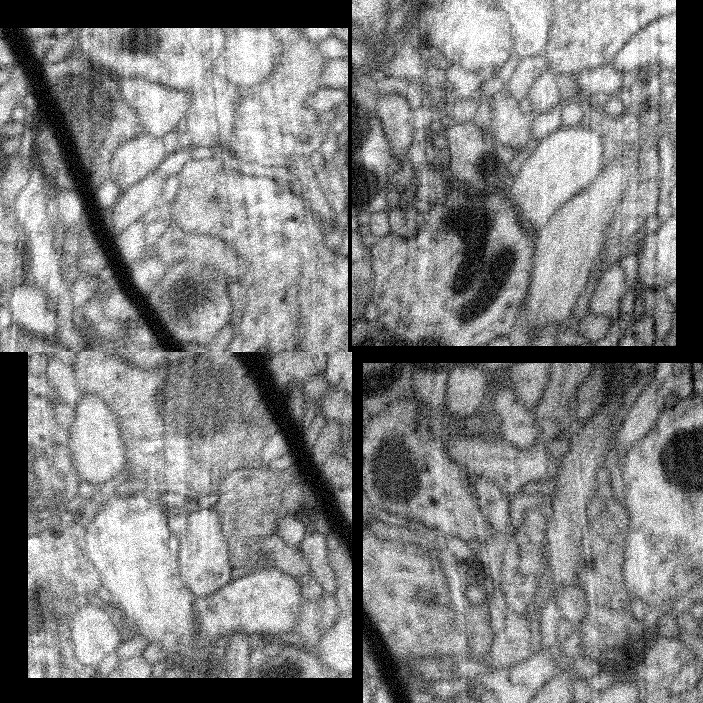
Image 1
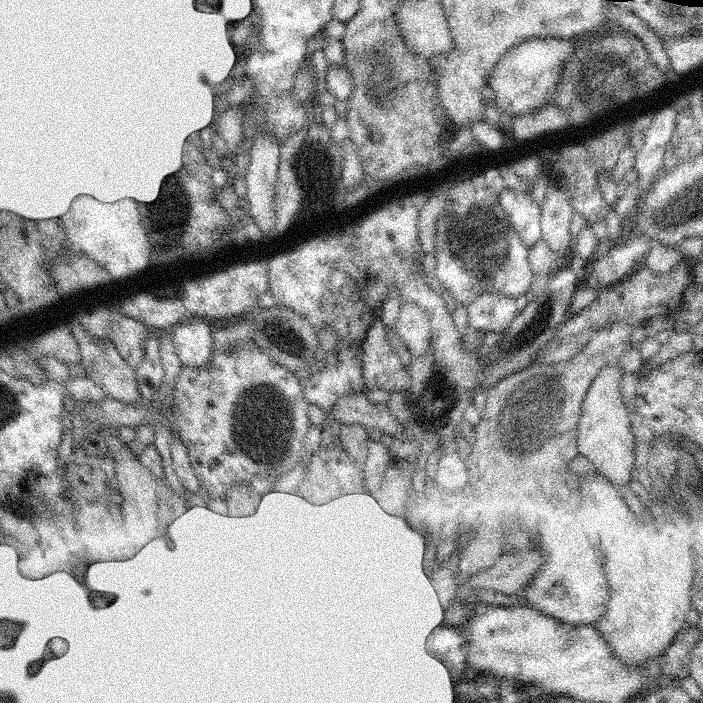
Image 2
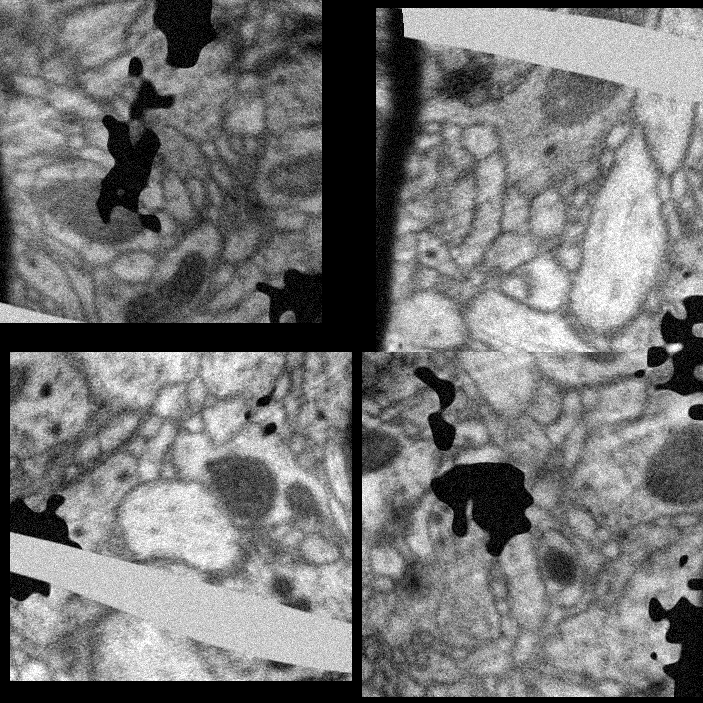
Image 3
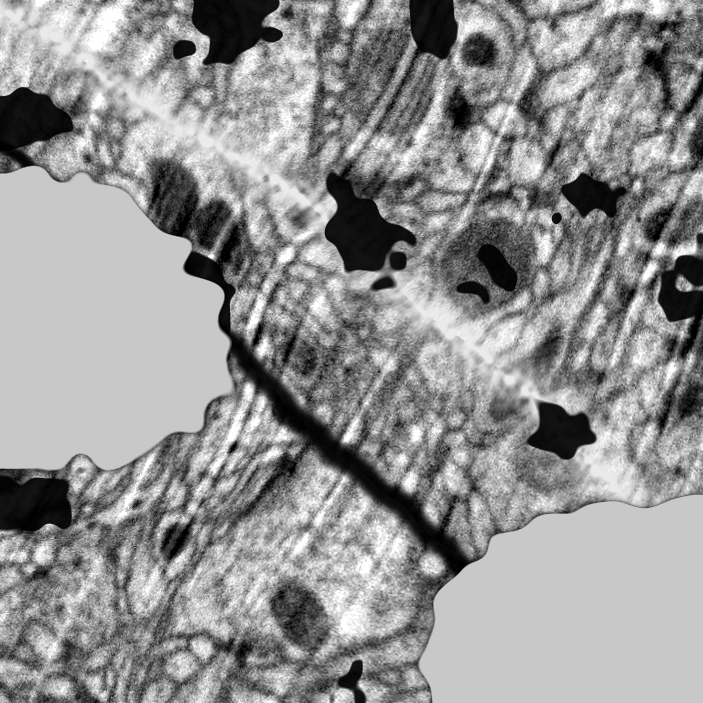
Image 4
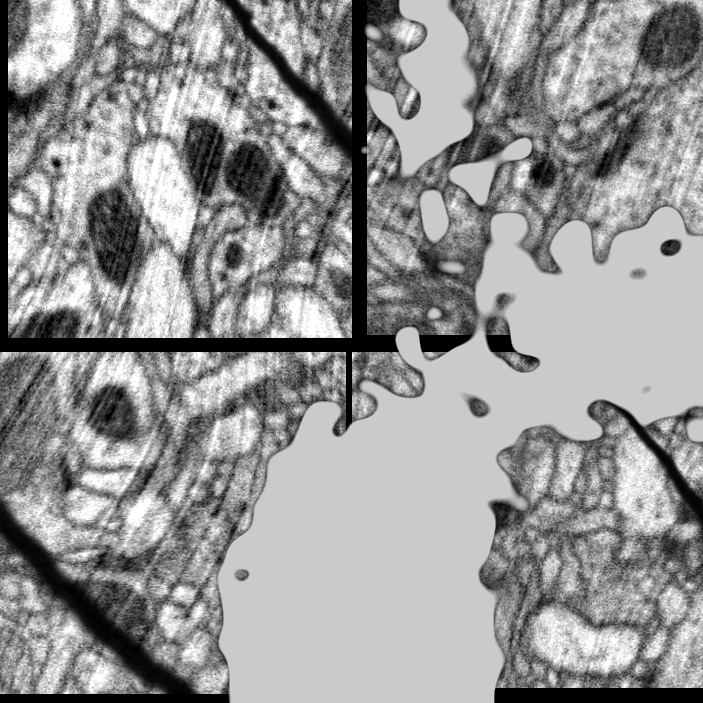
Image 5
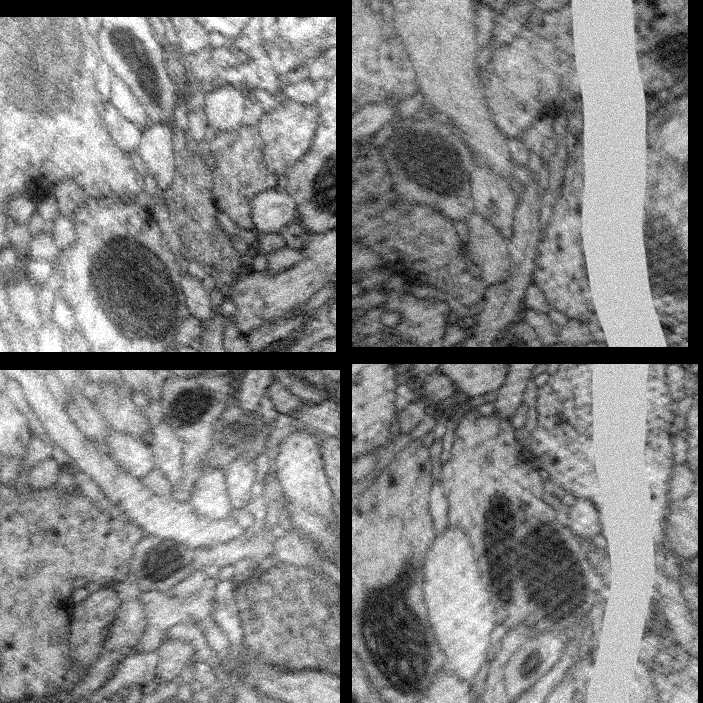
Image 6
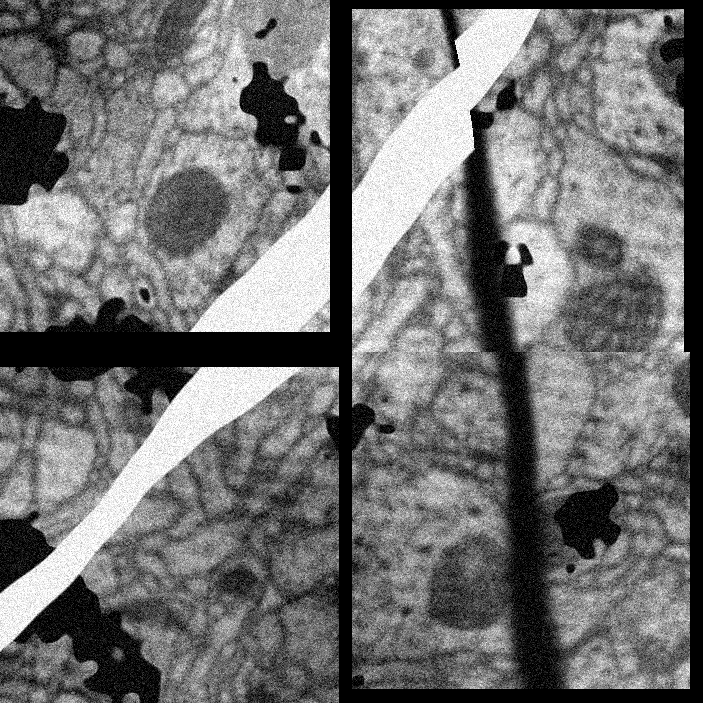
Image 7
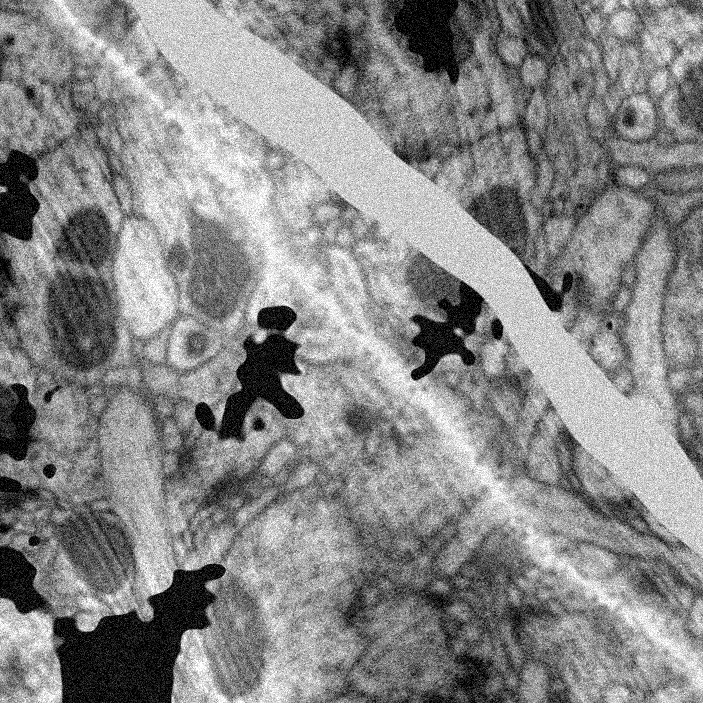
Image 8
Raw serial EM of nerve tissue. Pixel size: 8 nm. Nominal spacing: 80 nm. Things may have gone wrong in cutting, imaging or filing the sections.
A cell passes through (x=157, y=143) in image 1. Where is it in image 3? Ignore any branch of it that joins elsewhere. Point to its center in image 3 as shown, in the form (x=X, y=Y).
(x=104, y=84)

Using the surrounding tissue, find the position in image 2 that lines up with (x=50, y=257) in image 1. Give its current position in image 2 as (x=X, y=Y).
(x=634, y=192)

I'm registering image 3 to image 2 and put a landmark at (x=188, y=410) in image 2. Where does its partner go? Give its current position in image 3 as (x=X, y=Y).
(x=600, y=463)

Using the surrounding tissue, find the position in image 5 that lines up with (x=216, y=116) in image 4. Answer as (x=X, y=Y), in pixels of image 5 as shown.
(x=249, y=71)

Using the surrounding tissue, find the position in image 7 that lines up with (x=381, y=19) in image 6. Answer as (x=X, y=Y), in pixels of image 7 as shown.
(x=610, y=392)

